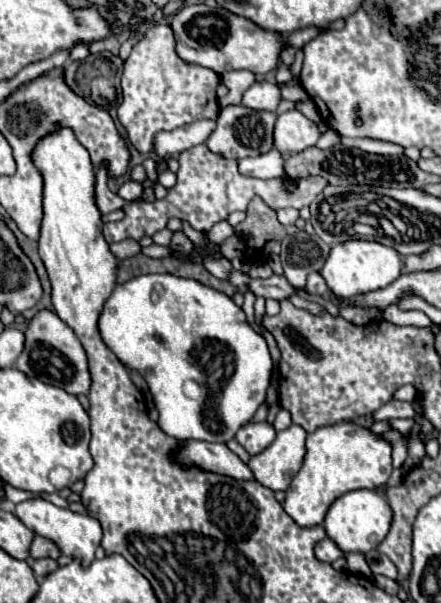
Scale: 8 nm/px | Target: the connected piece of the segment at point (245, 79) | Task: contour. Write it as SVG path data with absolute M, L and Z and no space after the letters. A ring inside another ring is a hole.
M227 71L221 75L221 83L229 89L227 97L219 99L221 109L227 105L239 105L243 93L256 81L251 71Z

